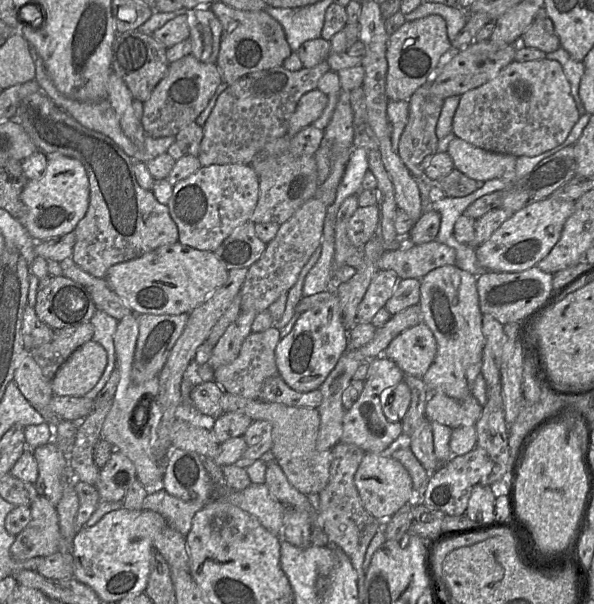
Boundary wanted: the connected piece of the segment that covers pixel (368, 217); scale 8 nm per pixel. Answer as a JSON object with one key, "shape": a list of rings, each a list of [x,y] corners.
{"shape":[[[377,205],[358,207],[347,226],[347,236],[356,248],[363,248],[369,239],[375,235],[379,221]]]}

